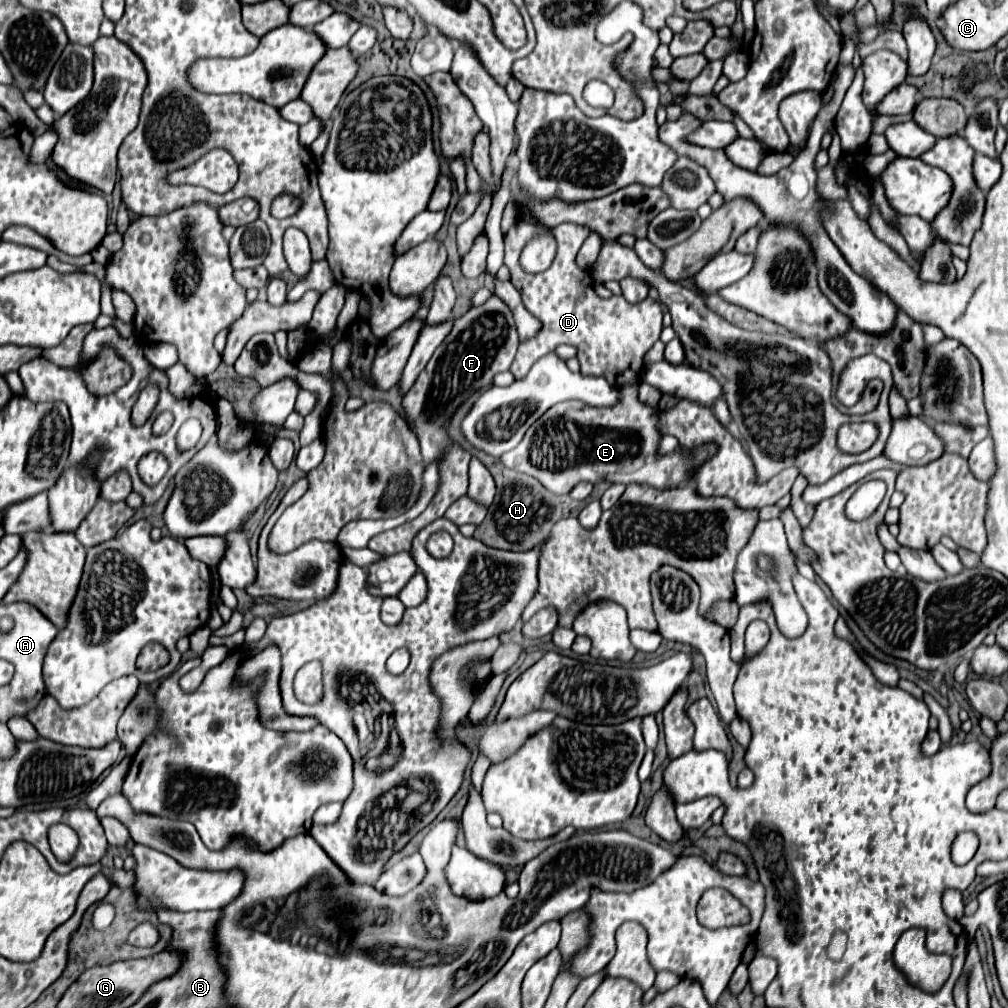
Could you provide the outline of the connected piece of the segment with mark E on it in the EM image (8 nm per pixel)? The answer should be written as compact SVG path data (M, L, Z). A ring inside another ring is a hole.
M638 385L624 387L620 395L620 403L616 407L588 407L582 405L582 401L564 401L554 407L550 407L524 435L518 447L502 455L502 463L510 469L516 469L520 473L536 477L548 491L556 495L566 495L578 485L580 481L598 483L608 479L610 483L642 483L656 489L674 489L694 479L696 471L710 459L714 453L718 453L716 443L704 443L694 449L676 449L672 453L662 455L658 451L662 433L658 431L658 411L652 407L646 407L638 401Z

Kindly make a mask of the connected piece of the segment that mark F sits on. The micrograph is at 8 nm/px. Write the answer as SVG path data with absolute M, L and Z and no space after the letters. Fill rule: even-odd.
M490 297L486 303L482 303L478 307L470 307L460 319L454 321L452 331L440 343L440 347L434 351L426 369L420 373L414 387L402 399L404 419L410 423L412 431L416 433L416 437L420 441L420 455L422 455L424 465L428 467L430 463L438 463L438 473L440 473L438 491L424 513L420 513L416 519L392 529L392 531L376 535L374 539L370 539L368 549L376 551L384 557L400 553L400 551L410 551L410 543L412 543L414 535L422 527L432 523L434 519L442 517L444 511L458 497L467 494L470 453L466 449L462 449L462 445L456 443L448 435L450 421L464 401L468 401L478 389L490 387L492 379L498 373L510 369L516 349L518 349L518 333L514 327L512 311L498 297Z

